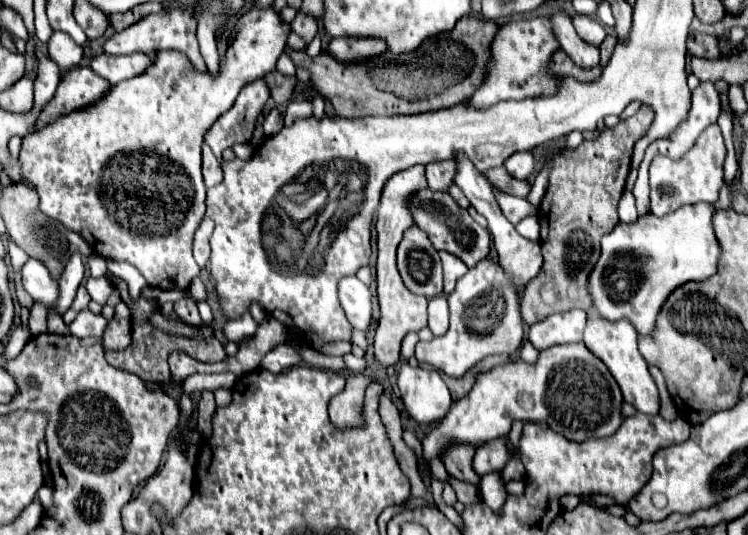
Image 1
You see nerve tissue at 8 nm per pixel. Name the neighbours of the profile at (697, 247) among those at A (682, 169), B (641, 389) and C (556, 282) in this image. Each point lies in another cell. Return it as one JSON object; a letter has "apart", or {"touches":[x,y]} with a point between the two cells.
{"A":{"touches":[690,204]},"B":{"touches":[616,319]},"C":{"touches":[595,264]}}

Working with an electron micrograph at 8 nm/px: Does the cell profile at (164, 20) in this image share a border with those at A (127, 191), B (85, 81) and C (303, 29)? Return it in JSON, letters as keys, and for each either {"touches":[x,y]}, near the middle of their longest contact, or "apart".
{"A":{"touches":[186,58]},"B":"apart","C":"apart"}

